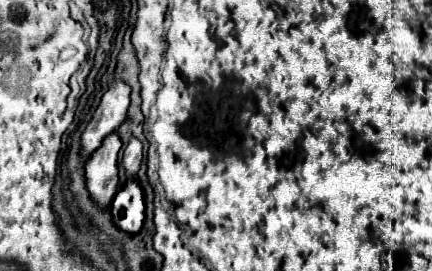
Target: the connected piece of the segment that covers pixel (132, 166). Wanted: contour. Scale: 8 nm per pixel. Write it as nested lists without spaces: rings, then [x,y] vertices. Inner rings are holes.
[[[132,138],[122,154],[122,166],[128,172],[128,176],[136,176],[140,162],[142,162],[142,144],[136,138]]]

